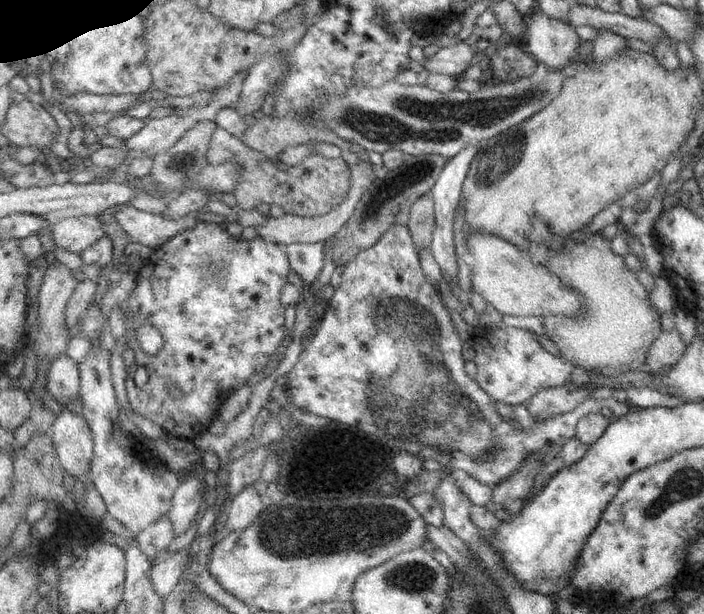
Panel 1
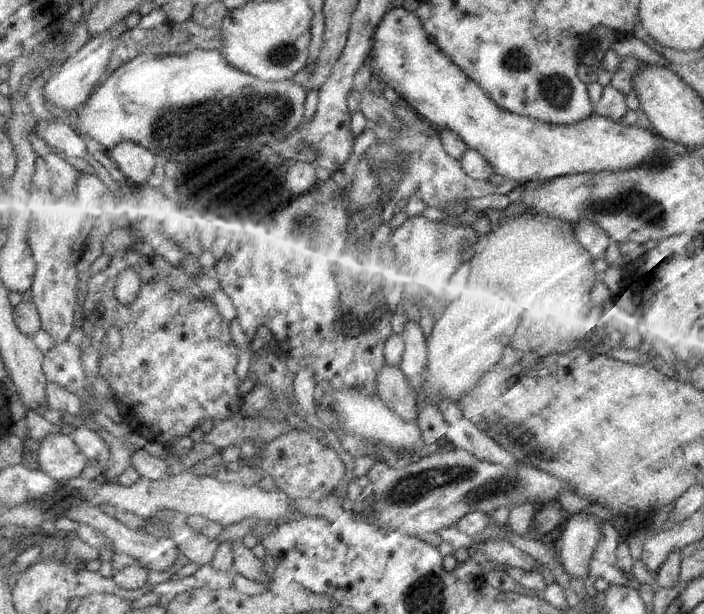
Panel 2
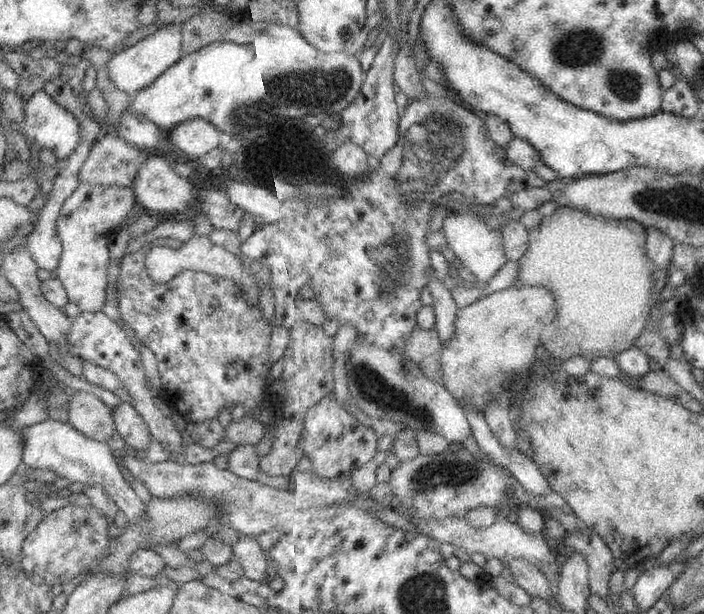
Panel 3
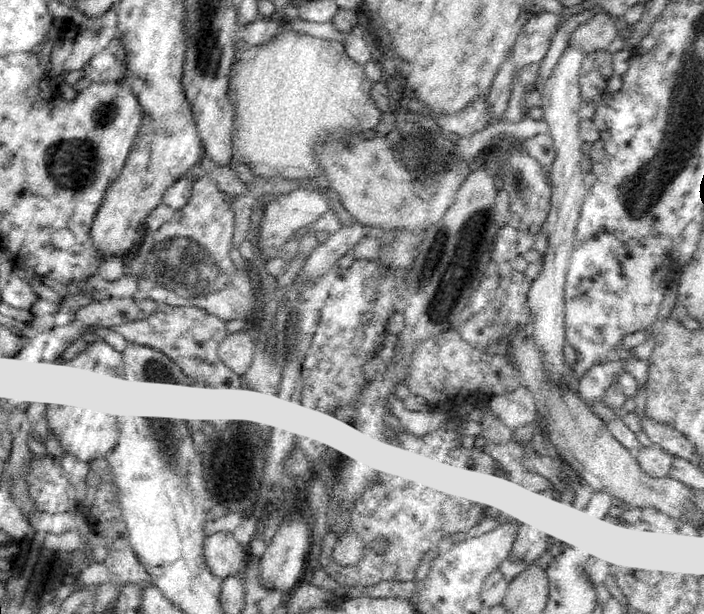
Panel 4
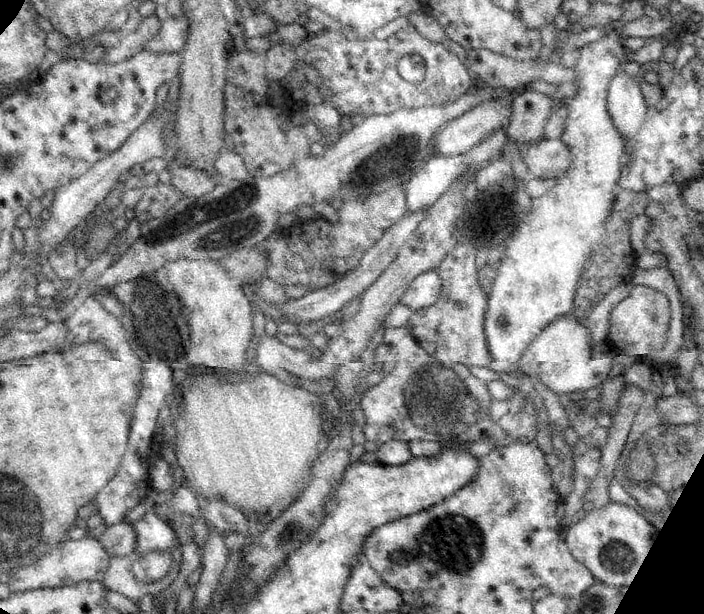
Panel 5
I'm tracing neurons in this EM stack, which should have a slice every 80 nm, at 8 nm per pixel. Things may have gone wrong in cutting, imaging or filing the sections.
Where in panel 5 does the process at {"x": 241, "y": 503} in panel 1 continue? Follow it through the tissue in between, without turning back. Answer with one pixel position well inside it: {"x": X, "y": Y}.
{"x": 547, "y": 158}

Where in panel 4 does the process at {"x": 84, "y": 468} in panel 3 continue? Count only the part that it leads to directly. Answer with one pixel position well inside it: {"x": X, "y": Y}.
{"x": 572, "y": 599}

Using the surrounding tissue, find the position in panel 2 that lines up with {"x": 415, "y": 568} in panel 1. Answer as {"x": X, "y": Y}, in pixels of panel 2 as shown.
{"x": 279, "y": 66}

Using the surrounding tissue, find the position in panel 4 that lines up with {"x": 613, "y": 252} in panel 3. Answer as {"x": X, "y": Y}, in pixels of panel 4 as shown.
{"x": 262, "y": 81}

